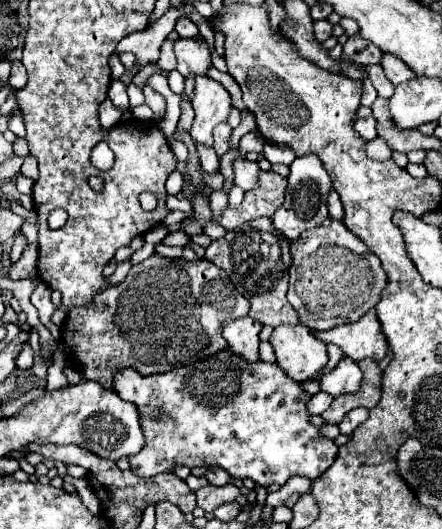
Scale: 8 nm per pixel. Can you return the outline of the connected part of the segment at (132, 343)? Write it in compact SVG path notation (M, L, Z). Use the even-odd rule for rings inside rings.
M156 253L146 261L134 265L132 269L130 267L132 267L130 261L118 263L116 271L108 279L108 285L118 285L118 287L106 287L104 291L100 291L94 297L92 305L72 307L68 311L66 321L60 327L62 329L60 343L72 345L72 355L68 355L68 359L70 361L74 359L84 379L94 379L102 387L112 389L112 375L116 369L134 367L142 375L164 373L184 365L192 365L200 359L212 357L218 351L228 349L228 343L222 337L222 327L232 319L246 317L250 305L238 293L238 289L232 285L232 281L220 267L212 265L208 259L196 259L196 261L166 259ZM200 327L208 337L200 337Z

